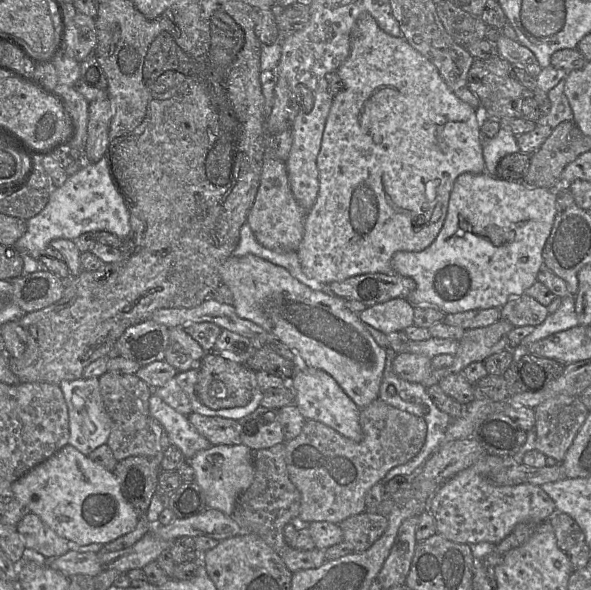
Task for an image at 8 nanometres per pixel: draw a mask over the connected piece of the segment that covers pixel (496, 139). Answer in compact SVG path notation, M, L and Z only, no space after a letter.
M508 122L505 123L505 126L501 126L497 135L492 138L482 136L481 132L485 172L489 175L496 175L497 165L503 157L520 151L517 136L508 127Z

